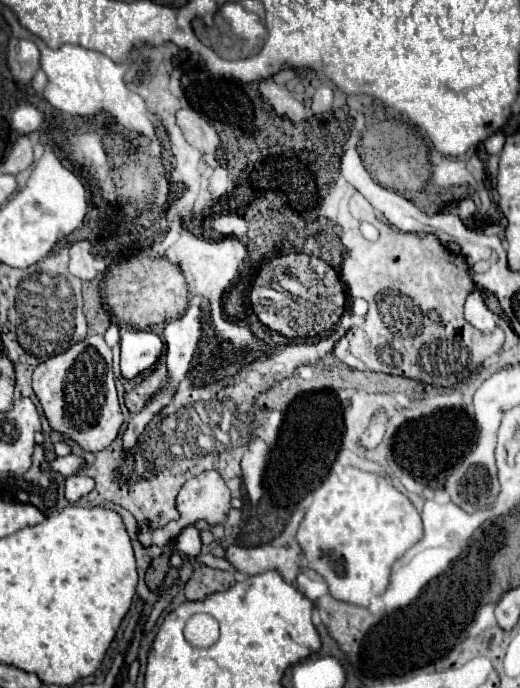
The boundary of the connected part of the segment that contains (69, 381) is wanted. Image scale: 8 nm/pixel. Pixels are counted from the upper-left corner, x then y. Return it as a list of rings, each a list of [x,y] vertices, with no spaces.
[[[87,336],[67,352],[41,362],[33,370],[33,392],[37,394],[43,412],[53,430],[63,432],[89,452],[107,448],[123,424],[123,414],[113,382],[111,348],[103,336]]]

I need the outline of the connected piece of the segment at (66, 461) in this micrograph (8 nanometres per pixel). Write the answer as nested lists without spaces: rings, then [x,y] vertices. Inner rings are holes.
[[[69,454],[69,456],[65,456],[65,458],[53,460],[53,462],[51,462],[51,468],[57,470],[57,472],[61,472],[63,476],[73,476],[73,474],[85,470],[85,468],[87,468],[87,462],[85,462],[81,456],[77,456],[77,454]]]

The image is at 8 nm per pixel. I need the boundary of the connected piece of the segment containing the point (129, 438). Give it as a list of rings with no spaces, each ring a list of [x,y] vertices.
[[[191,302],[191,304],[187,306],[187,310],[185,310],[179,318],[171,320],[171,322],[165,326],[163,338],[165,338],[165,344],[167,344],[167,352],[165,352],[167,382],[165,382],[163,388],[143,406],[141,412],[137,412],[137,414],[131,416],[127,428],[125,428],[125,432],[123,432],[123,446],[125,446],[125,448],[131,448],[131,444],[135,444],[135,440],[137,440],[139,434],[143,432],[145,424],[147,424],[155,414],[159,414],[165,406],[169,406],[169,402],[171,402],[171,398],[173,398],[173,394],[175,394],[179,382],[181,382],[181,380],[185,378],[185,374],[189,372],[193,354],[195,354],[195,350],[197,350],[197,346],[199,346],[199,338],[201,338],[201,320],[199,320],[199,318],[201,318],[201,310],[199,310],[199,306],[197,306],[195,302]]]

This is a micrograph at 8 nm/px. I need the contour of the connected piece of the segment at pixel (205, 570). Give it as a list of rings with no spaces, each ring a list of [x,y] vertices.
[[[201,566],[201,568],[193,570],[193,574],[185,582],[183,590],[185,590],[187,600],[203,600],[203,596],[209,596],[211,592],[227,590],[231,584],[235,584],[235,578],[231,572]]]

